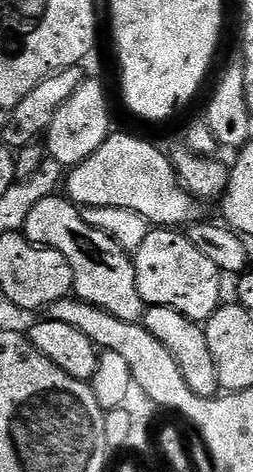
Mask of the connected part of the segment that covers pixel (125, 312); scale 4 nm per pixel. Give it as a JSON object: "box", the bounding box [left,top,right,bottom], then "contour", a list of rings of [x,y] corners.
{"box":[22,194,144,323],"contour":[[[60,194],[42,198],[27,214],[22,229],[31,244],[53,248],[66,258],[72,271],[72,292],[75,299],[101,308],[122,322],[137,323],[144,315],[144,299],[138,294],[134,278],[135,263],[105,232],[84,221],[81,209]]]}

